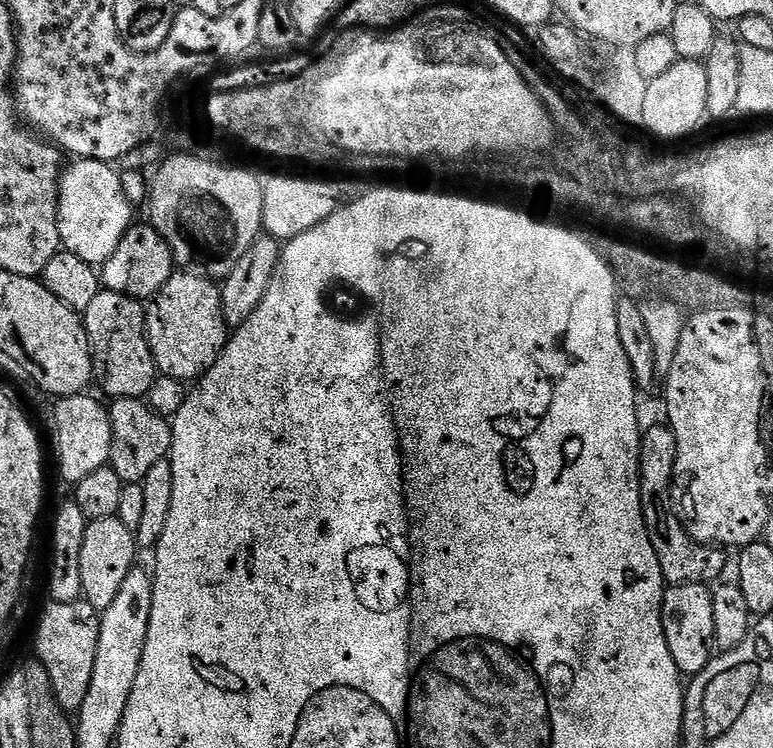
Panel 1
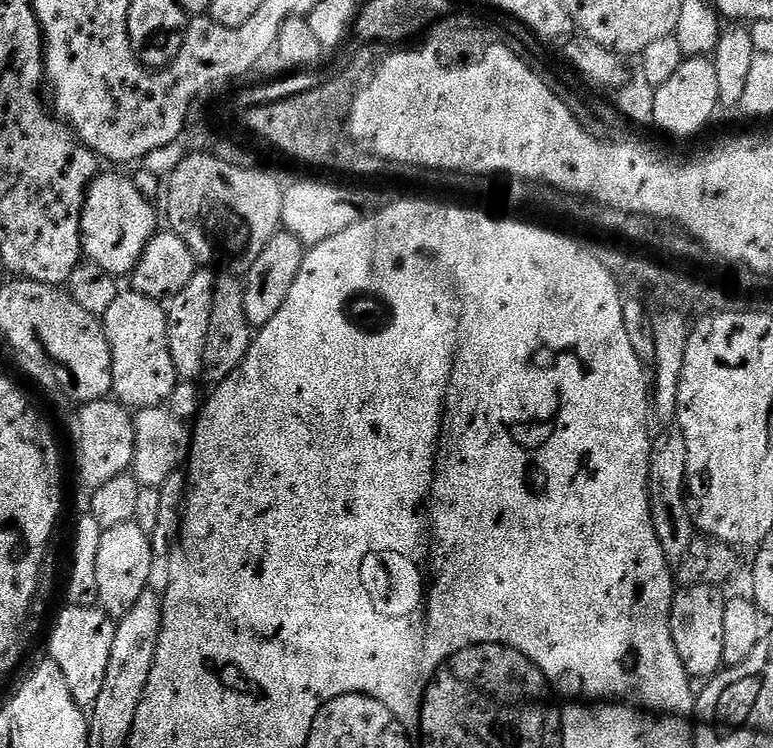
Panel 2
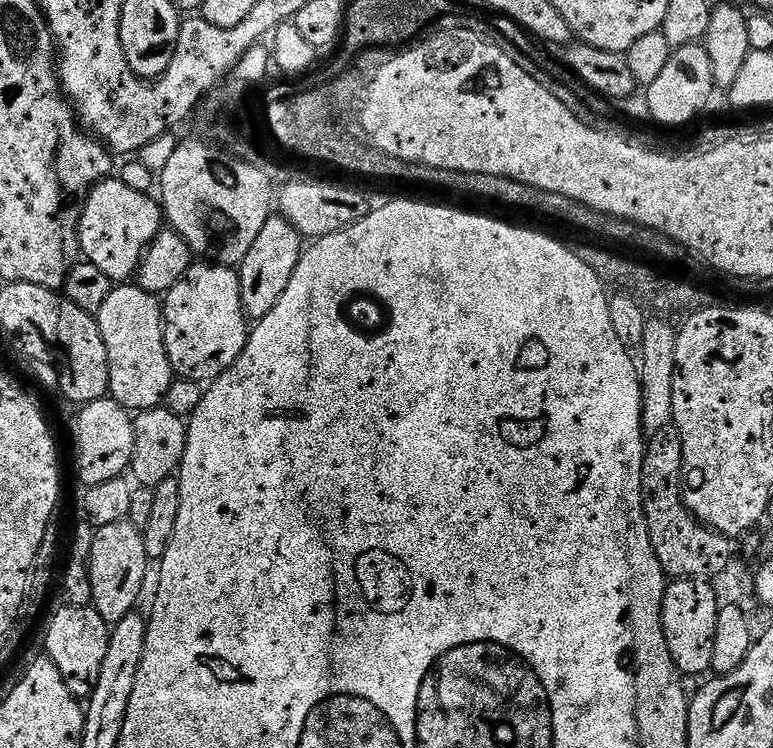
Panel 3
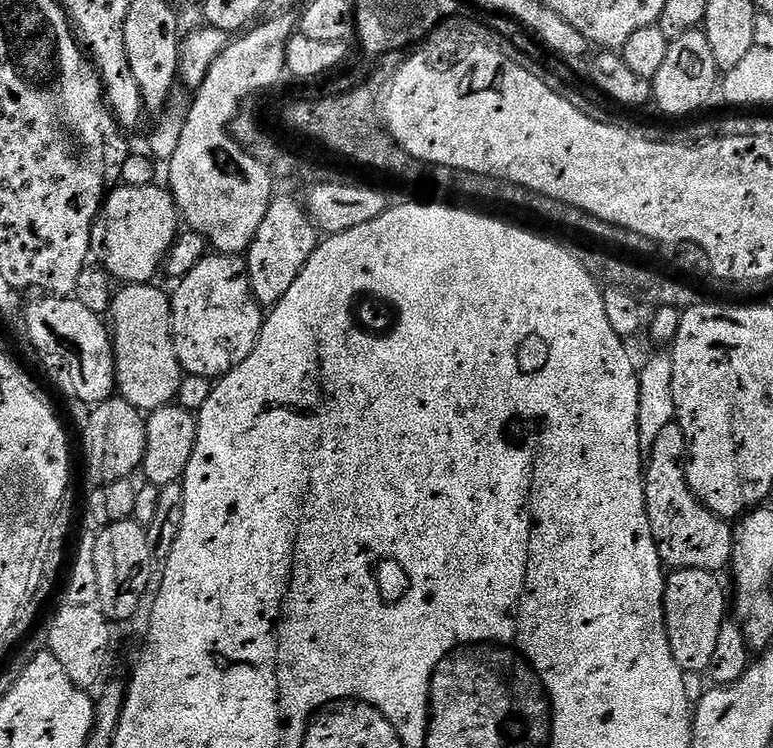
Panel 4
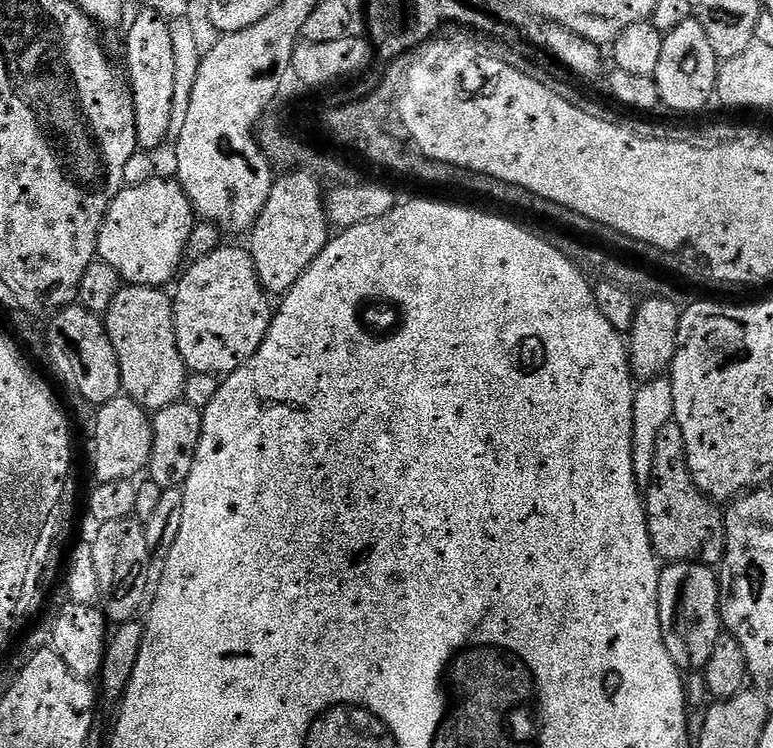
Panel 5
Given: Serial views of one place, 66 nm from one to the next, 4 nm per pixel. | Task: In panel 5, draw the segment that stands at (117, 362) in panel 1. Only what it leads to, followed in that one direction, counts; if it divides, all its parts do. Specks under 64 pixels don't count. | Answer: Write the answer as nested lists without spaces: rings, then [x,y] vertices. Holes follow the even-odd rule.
[[[121,287],[106,314],[108,337],[118,354],[123,391],[145,410],[159,410],[181,403],[190,375],[178,350],[171,295],[159,288]]]

